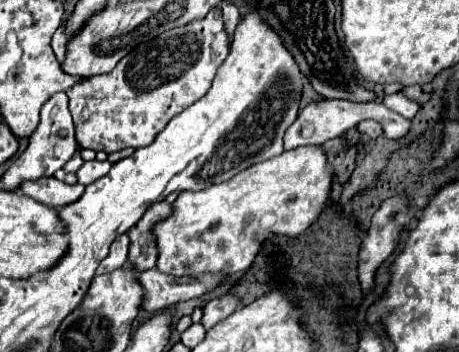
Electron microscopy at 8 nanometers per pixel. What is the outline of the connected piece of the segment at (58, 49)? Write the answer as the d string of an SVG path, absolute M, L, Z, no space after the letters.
M67 20L60 25L60 27L54 33L52 40L51 40L52 50L59 63L62 63L62 61L64 61L64 57L65 57L65 53L66 53L65 52L66 43L68 41L68 39L65 35L66 22L67 22Z

